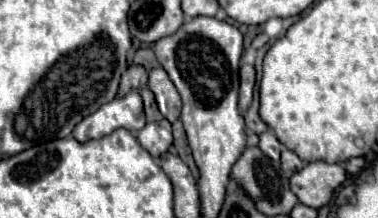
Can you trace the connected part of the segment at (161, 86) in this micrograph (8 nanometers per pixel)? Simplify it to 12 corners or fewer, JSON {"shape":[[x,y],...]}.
{"shape":[[163,68],[149,72],[161,114],[175,122],[181,96]]}

